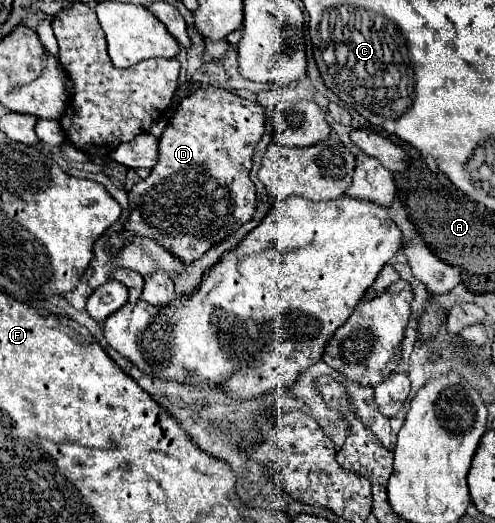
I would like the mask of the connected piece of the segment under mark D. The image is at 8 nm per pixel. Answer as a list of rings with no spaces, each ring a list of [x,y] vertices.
[[[201,86],[198,91],[182,99],[160,137],[156,167],[150,171],[148,179],[136,183],[128,193],[132,211],[124,231],[128,235],[152,237],[184,263],[192,263],[212,245],[220,243],[230,231],[236,231],[242,223],[250,221],[256,207],[256,195],[248,173],[252,169],[254,149],[264,135],[264,113],[266,109],[262,105],[242,99],[224,87]]]

